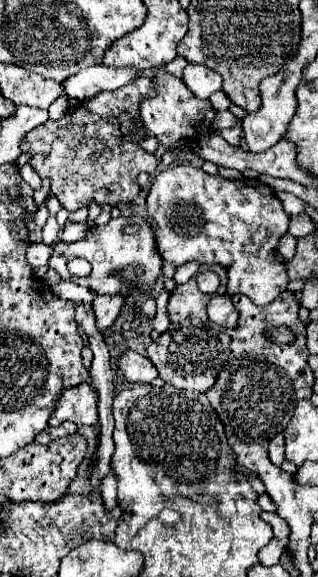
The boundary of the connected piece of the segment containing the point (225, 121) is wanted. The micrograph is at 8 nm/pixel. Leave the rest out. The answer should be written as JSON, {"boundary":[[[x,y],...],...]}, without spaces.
{"boundary":[[[224,110],[224,112],[218,112],[216,118],[214,118],[214,128],[216,130],[222,130],[222,128],[234,128],[238,122],[238,118],[230,112],[230,110]]]}

